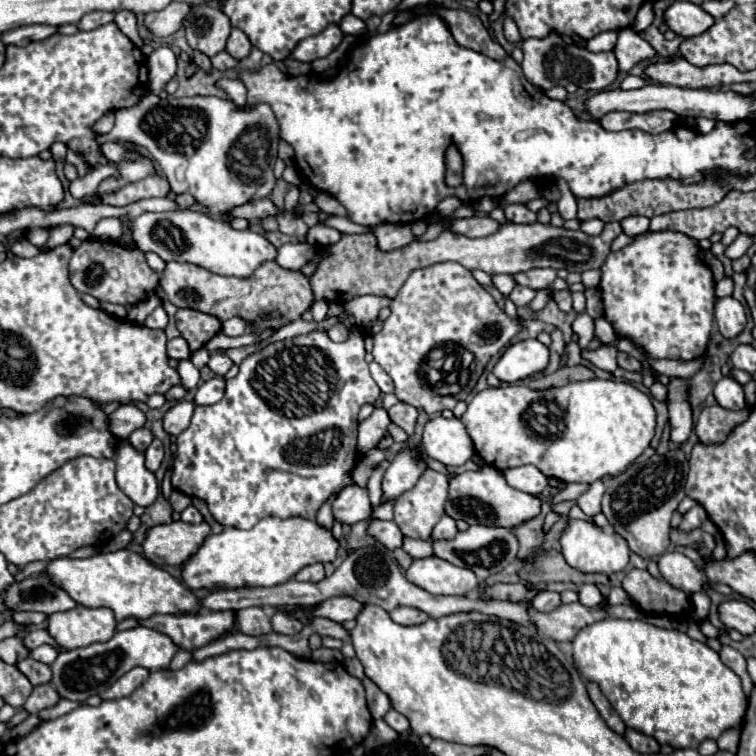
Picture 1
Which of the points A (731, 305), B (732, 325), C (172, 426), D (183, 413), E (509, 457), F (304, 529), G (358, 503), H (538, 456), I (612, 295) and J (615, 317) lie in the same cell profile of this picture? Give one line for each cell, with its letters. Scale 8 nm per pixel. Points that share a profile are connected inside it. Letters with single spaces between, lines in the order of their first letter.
A B
C D
E H
F
G
I J

